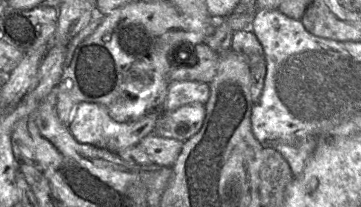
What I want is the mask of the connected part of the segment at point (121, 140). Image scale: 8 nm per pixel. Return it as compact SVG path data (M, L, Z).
M82 103L69 129L79 143L106 149L118 154L126 149L138 146L145 137L153 134L160 116L164 113L166 112L141 112L141 116L133 117L133 120L118 122L108 115L106 108L103 106L94 103Z

